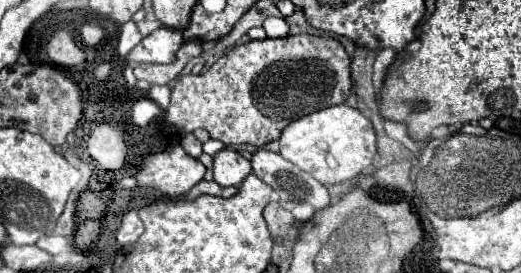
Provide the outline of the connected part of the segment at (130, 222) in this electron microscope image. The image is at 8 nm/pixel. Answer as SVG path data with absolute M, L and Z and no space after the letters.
M135 209L127 211L123 215L123 223L117 231L117 243L119 245L131 245L141 237L141 233L143 233L143 221L139 219L137 211Z

